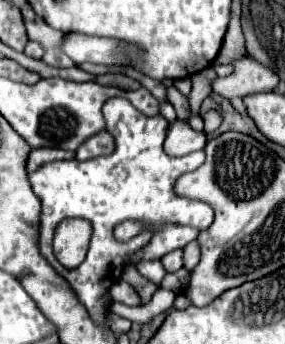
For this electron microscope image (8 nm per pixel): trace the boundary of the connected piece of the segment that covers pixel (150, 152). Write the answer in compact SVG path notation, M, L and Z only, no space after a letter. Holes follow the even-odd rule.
M107 100L103 106L106 131L115 138L115 152L109 156L99 156L87 162L79 160L61 160L49 162L41 166L37 172L29 174L29 182L33 192L39 196L43 204L41 212L41 254L49 260L49 264L69 280L71 288L79 296L79 300L87 306L91 318L97 324L107 326L107 290L115 282L111 274L111 260L121 260L121 270L129 254L143 248L153 232L163 224L197 224L197 230L205 230L213 222L213 208L199 200L181 198L173 192L175 180L191 170L197 170L205 152L193 152L181 158L169 158L163 150L163 140L169 128L169 122L163 116L145 116L139 114L127 100ZM65 218L85 218L93 224L93 238L89 246L89 256L79 268L67 270L61 266L53 254L53 234L61 220ZM125 220L139 220L147 224L147 232L137 234L129 242L117 242L113 238L113 228Z

